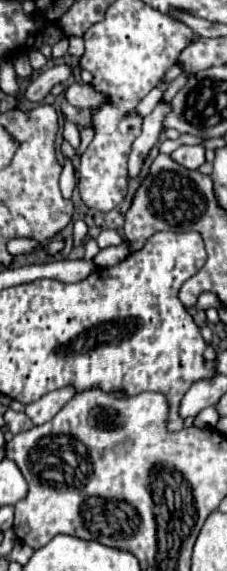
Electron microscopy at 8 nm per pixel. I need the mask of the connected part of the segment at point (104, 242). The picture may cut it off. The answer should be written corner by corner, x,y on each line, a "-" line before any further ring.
103,230
99,236
97,236
97,244
99,248
109,248
109,246
119,246
123,240
121,236
115,232
115,230

